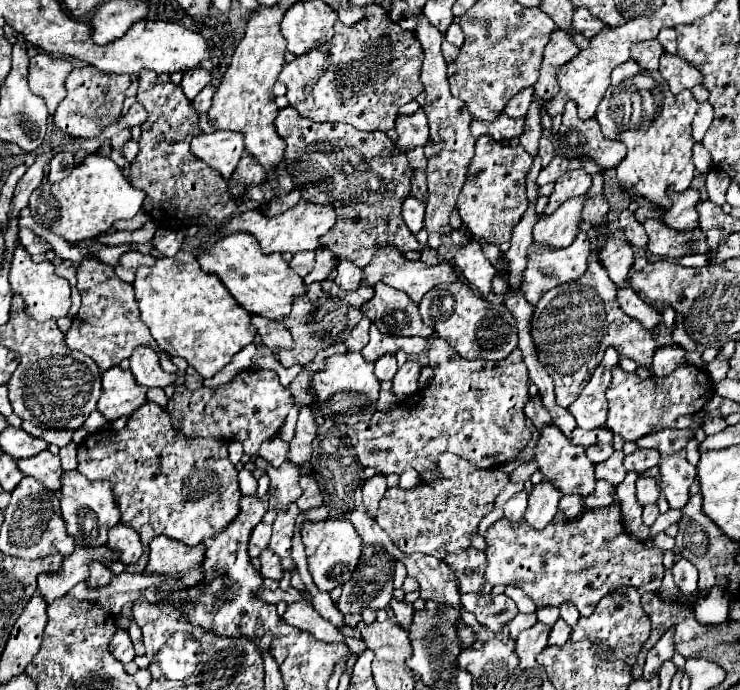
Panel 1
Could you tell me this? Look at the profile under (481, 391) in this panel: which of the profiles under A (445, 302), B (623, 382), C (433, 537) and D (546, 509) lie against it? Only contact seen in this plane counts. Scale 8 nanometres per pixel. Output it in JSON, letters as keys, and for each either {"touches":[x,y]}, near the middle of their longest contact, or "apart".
{"A":{"touches":[473,359]},"B":"apart","C":{"touches":[462,458]},"D":"apart"}

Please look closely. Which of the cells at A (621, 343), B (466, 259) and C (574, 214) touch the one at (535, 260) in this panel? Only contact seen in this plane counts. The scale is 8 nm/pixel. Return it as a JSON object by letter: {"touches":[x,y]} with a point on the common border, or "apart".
{"A":{"touches":[567,282]},"B":"apart","C":{"touches":[558,247]}}

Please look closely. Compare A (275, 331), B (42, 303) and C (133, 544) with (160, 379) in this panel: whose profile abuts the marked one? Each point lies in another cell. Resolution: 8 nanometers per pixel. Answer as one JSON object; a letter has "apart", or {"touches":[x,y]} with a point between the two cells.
{"A":"apart","B":"apart","C":"apart"}

